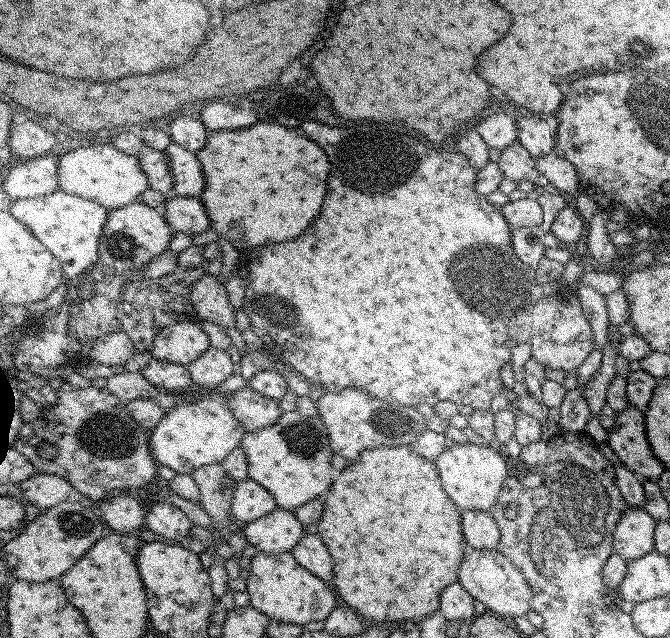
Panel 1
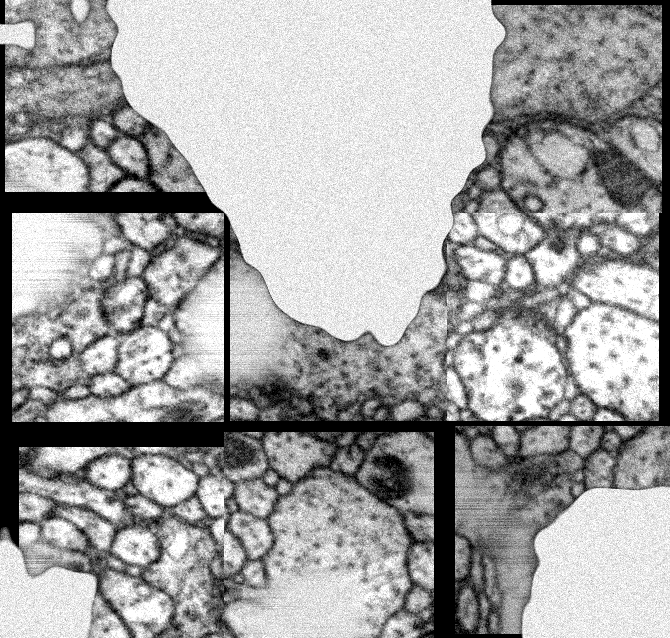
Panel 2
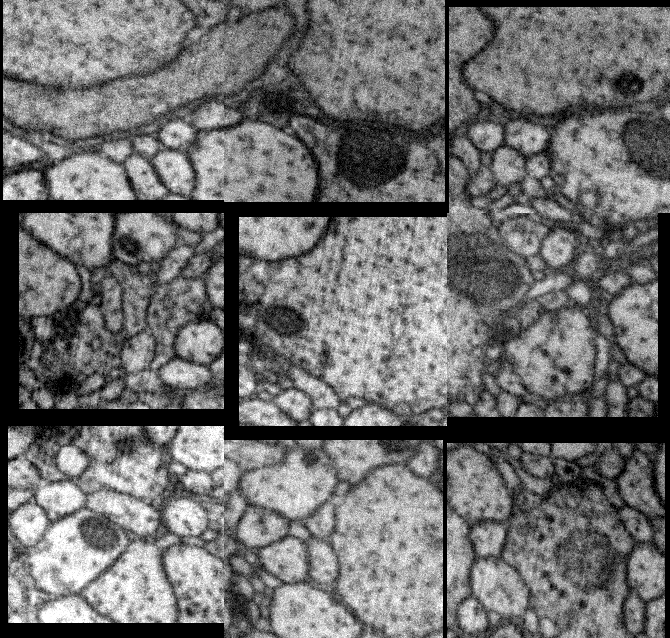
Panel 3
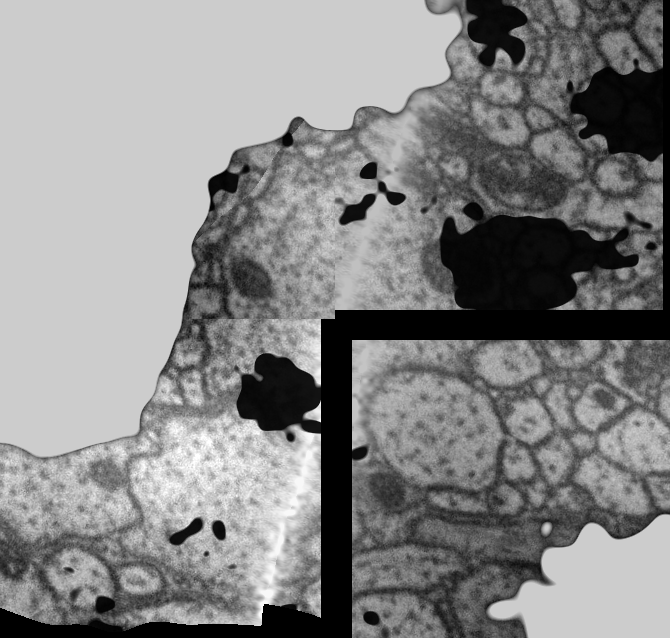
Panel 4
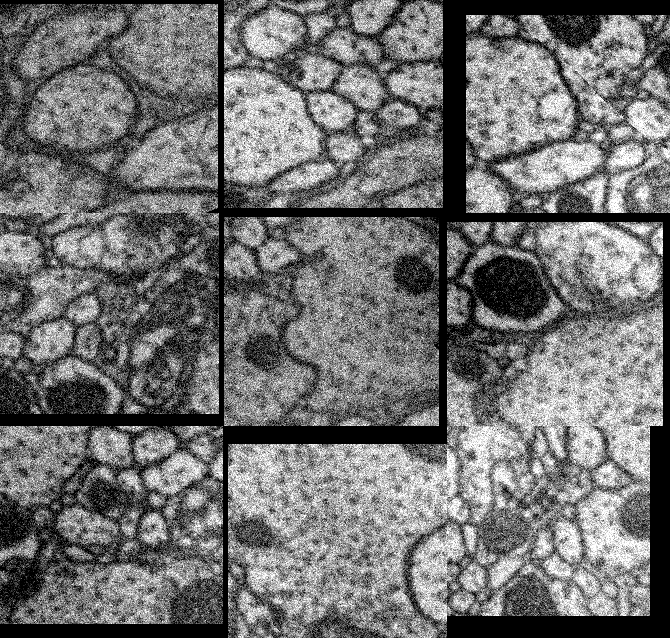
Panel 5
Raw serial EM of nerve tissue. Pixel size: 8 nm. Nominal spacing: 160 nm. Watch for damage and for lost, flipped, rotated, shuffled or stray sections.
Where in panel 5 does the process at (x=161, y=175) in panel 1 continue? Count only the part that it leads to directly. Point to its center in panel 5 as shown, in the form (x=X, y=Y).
(x=361, y=86)

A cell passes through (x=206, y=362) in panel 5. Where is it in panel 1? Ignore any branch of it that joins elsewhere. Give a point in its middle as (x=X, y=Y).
(x=10, y=262)

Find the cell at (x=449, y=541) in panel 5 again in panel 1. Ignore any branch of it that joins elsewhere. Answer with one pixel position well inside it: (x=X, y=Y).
(x=627, y=440)

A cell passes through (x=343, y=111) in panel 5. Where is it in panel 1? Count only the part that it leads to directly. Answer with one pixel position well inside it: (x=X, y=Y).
(x=187, y=169)

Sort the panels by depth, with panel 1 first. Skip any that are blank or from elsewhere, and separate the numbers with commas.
1, 3, 2, 4, 5

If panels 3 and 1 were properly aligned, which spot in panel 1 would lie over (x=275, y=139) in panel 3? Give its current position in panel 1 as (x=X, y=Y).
(x=281, y=140)

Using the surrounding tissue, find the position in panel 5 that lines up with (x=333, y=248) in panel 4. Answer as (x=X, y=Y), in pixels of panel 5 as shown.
(x=290, y=464)

